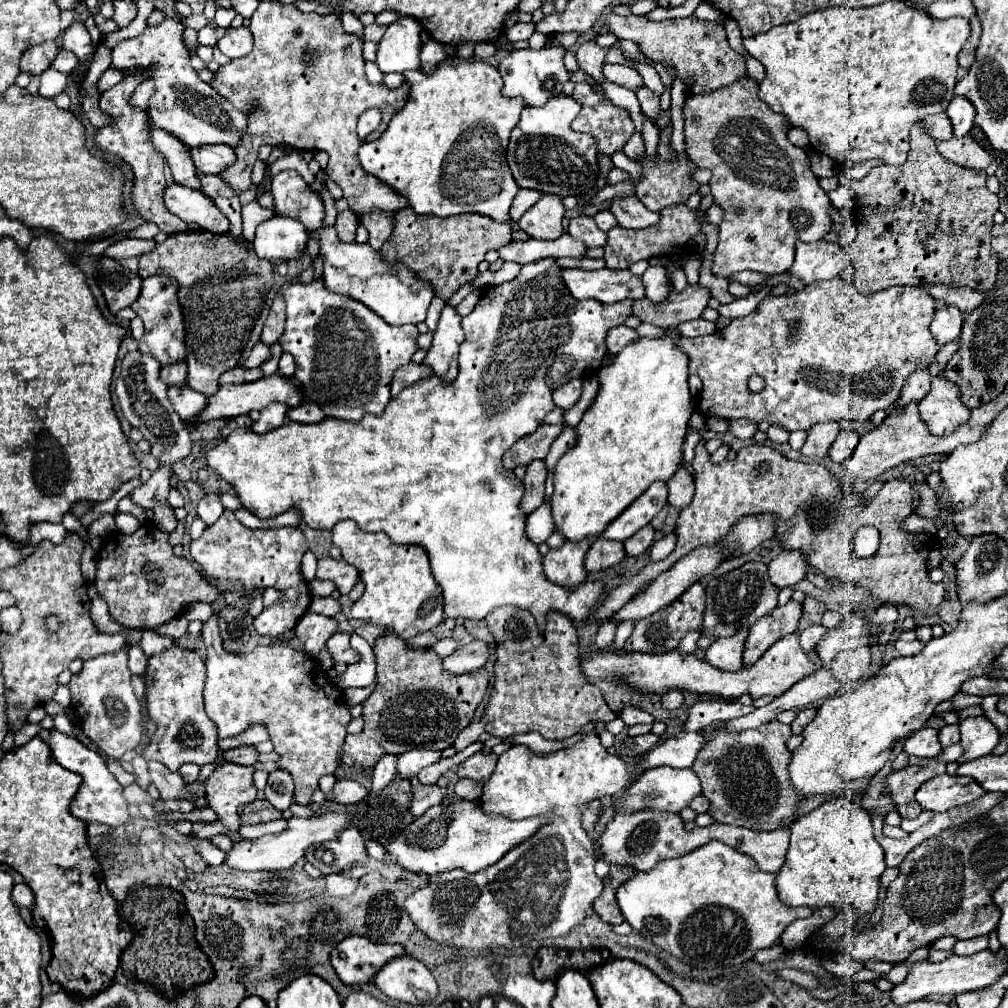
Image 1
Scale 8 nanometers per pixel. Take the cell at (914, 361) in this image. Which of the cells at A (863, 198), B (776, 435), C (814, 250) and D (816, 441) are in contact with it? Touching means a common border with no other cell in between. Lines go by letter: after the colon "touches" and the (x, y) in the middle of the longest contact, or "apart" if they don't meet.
A: touches (882, 289)
B: touches (781, 426)
C: touches (822, 279)
D: touches (819, 422)

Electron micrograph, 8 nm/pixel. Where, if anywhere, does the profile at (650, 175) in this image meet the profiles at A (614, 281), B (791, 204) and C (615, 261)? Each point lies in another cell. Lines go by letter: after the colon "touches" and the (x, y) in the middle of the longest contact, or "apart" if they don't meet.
A: apart
B: touches (691, 161)
C: touches (672, 206)

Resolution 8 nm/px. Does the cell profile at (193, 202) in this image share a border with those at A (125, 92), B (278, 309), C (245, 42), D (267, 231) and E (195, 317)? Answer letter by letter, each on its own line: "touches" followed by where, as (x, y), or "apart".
A: touches (170, 211)
B: apart
C: apart
D: apart
E: touches (214, 232)

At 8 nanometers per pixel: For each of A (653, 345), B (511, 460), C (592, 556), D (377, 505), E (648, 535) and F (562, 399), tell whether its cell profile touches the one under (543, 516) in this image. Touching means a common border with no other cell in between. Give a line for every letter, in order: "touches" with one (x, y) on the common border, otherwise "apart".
A: touches (551, 515)
B: apart
C: apart
D: touches (526, 534)
E: apart
F: apart

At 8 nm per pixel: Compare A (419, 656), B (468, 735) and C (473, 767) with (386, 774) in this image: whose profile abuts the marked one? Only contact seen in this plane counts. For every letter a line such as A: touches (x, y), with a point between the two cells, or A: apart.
A: touches (379, 759)
B: apart
C: apart

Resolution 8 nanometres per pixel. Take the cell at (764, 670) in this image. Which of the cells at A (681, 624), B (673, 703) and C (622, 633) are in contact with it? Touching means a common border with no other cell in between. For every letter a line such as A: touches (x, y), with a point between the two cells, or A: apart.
A: touches (648, 653)
B: touches (672, 689)
C: touches (615, 650)

